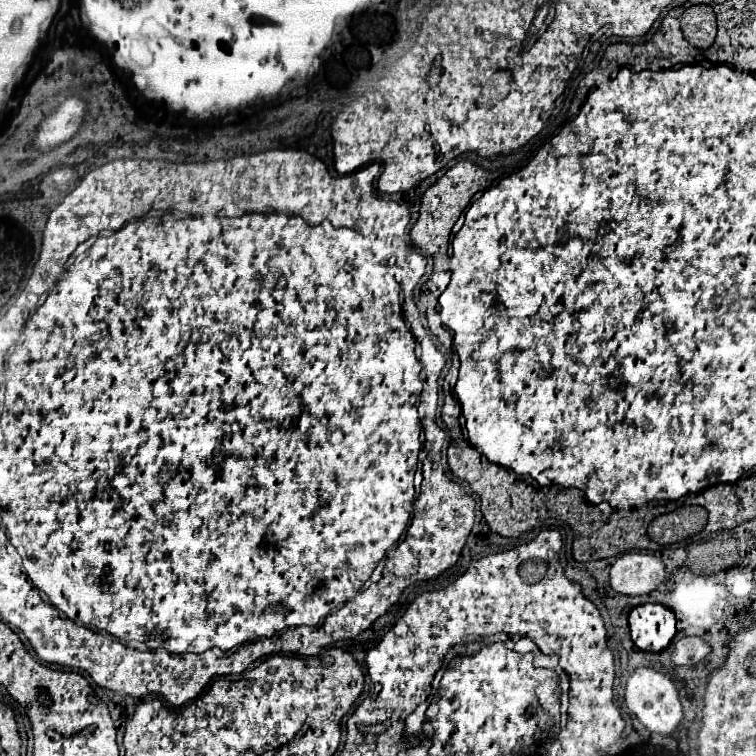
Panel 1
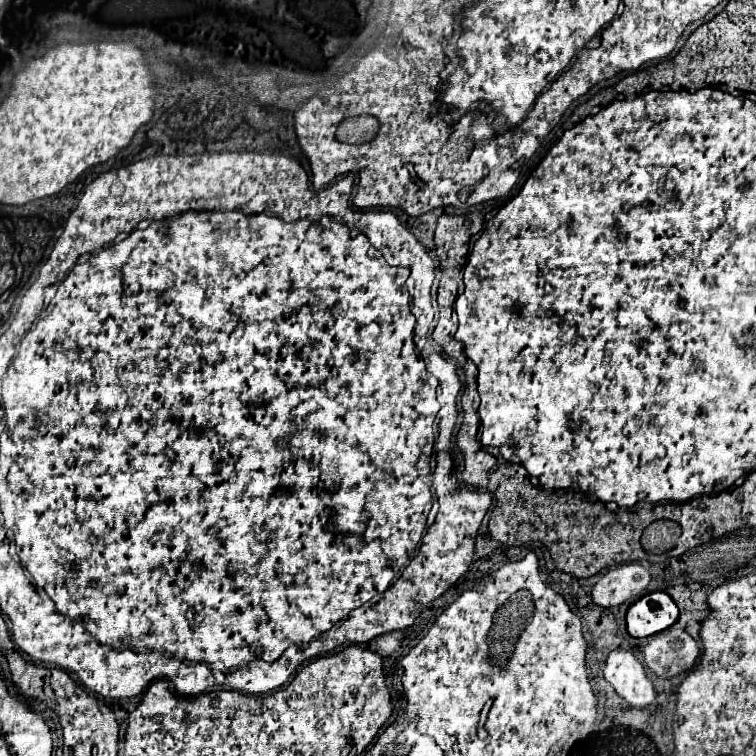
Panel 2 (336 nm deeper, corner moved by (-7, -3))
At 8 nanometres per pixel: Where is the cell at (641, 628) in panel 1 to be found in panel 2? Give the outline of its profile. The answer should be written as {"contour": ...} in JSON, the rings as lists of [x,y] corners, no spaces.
{"contour":[[[650,592],[634,602],[626,612],[628,634],[642,638],[642,634],[658,634],[678,620],[678,606],[666,592]]]}

